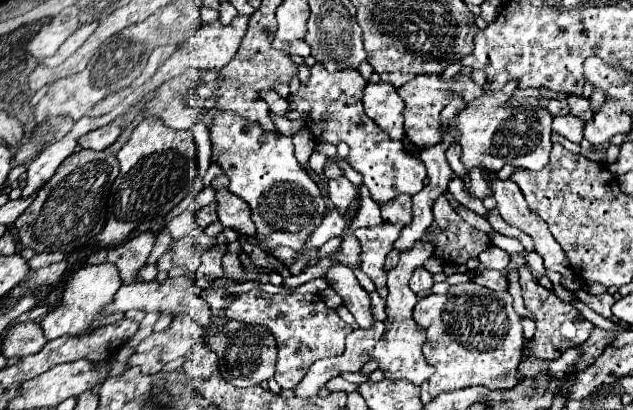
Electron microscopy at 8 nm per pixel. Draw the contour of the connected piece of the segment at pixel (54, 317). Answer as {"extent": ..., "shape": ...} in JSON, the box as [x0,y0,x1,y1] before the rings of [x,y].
{"extent":[41,264,121,340],"shape":[[[99,264],[99,266],[81,266],[75,272],[71,272],[71,276],[65,282],[65,290],[63,290],[63,300],[61,306],[53,308],[51,312],[47,312],[43,316],[41,328],[47,340],[59,338],[59,336],[77,336],[85,330],[91,330],[91,322],[101,318],[101,312],[105,308],[105,304],[109,304],[115,296],[115,292],[121,286],[121,278],[119,272],[115,268],[115,264]]]}

